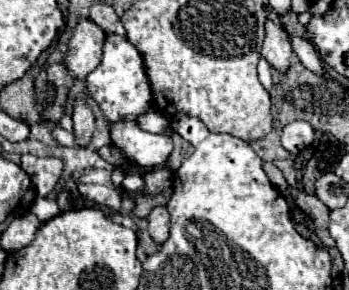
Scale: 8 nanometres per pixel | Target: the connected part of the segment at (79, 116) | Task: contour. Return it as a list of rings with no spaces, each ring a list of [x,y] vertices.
[[[76,99],[74,101],[74,139],[78,147],[88,147],[92,141],[92,133],[94,133],[94,115],[92,111],[86,107],[84,99]]]

